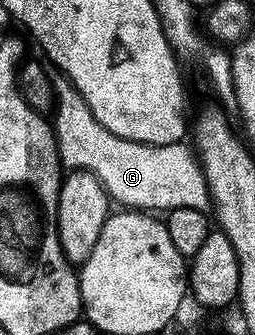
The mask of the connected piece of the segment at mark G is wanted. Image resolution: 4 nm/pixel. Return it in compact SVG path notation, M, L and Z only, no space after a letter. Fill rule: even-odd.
M54 74L49 79L56 101L52 108L54 137L58 140L58 153L67 169L97 174L106 187L106 195L115 205L126 210L205 209L211 203L206 175L202 173L199 157L189 143L141 144L120 138L94 117L84 98L65 76Z

